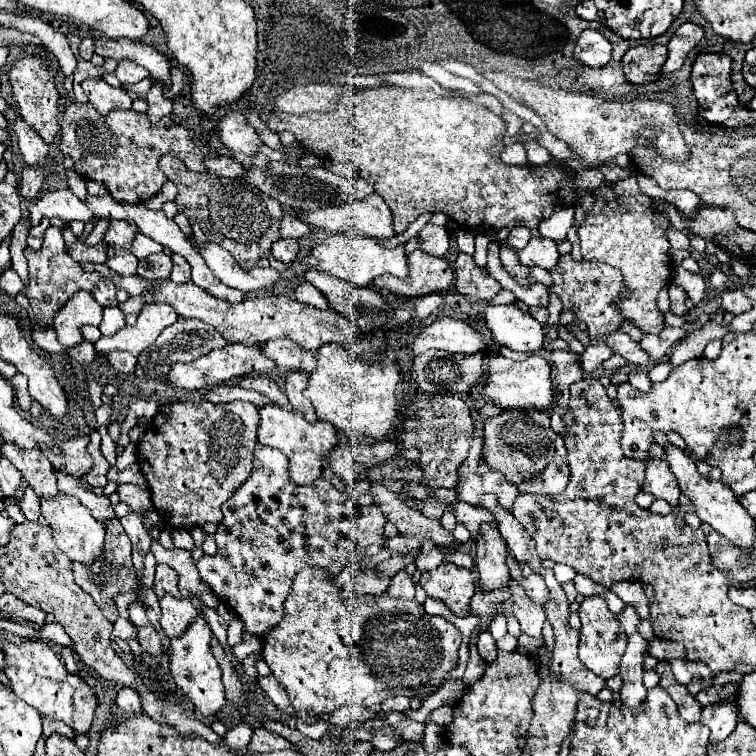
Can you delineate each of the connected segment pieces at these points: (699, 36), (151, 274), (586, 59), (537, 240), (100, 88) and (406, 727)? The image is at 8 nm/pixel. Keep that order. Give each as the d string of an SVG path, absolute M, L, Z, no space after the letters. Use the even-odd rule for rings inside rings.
M685 22L683 26L679 26L675 36L667 44L669 56L667 56L667 62L663 66L663 72L671 74L671 72L679 70L683 66L687 54L703 40L703 36L705 36L705 30L693 22Z
M161 252L161 254L147 256L145 260L141 260L137 266L137 274L145 280L163 280L163 278L169 278L171 268L173 268L171 256Z
M583 30L575 44L575 58L591 68L601 68L611 60L613 46L599 30Z
M533 236L529 240L529 244L519 250L519 260L523 260L525 266L541 266L545 270L551 270L557 260L559 260L559 252L557 252L557 242L551 238L543 238L543 236Z
M85 80L83 92L87 94L89 102L97 108L101 114L109 114L111 110L129 110L131 108L131 96L123 88L113 88L105 80Z
M405 718L405 720L399 722L397 728L401 730L403 740L411 740L411 742L421 742L421 740L423 740L423 728L425 728L425 726L419 724L419 722L415 722L415 720Z

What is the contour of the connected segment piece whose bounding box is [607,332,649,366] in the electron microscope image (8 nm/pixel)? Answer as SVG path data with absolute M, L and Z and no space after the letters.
M613 332L613 336L607 338L607 344L611 344L611 348L615 348L615 352L621 354L631 364L641 366L641 364L647 364L649 362L649 354L641 348L641 344L635 342L625 332Z

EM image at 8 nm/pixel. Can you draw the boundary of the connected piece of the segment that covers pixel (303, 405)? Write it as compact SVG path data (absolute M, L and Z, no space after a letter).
M289 372L287 380L285 380L285 394L287 394L293 410L299 410L307 422L315 422L317 420L315 408L313 408L311 400L303 396L307 382L309 382L309 376L305 372Z

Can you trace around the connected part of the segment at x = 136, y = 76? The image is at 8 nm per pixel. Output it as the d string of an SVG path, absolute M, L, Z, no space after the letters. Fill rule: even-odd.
M121 60L118 62L117 68L114 72L120 83L135 84L144 78L150 77L148 70L143 67L136 66L131 60Z

